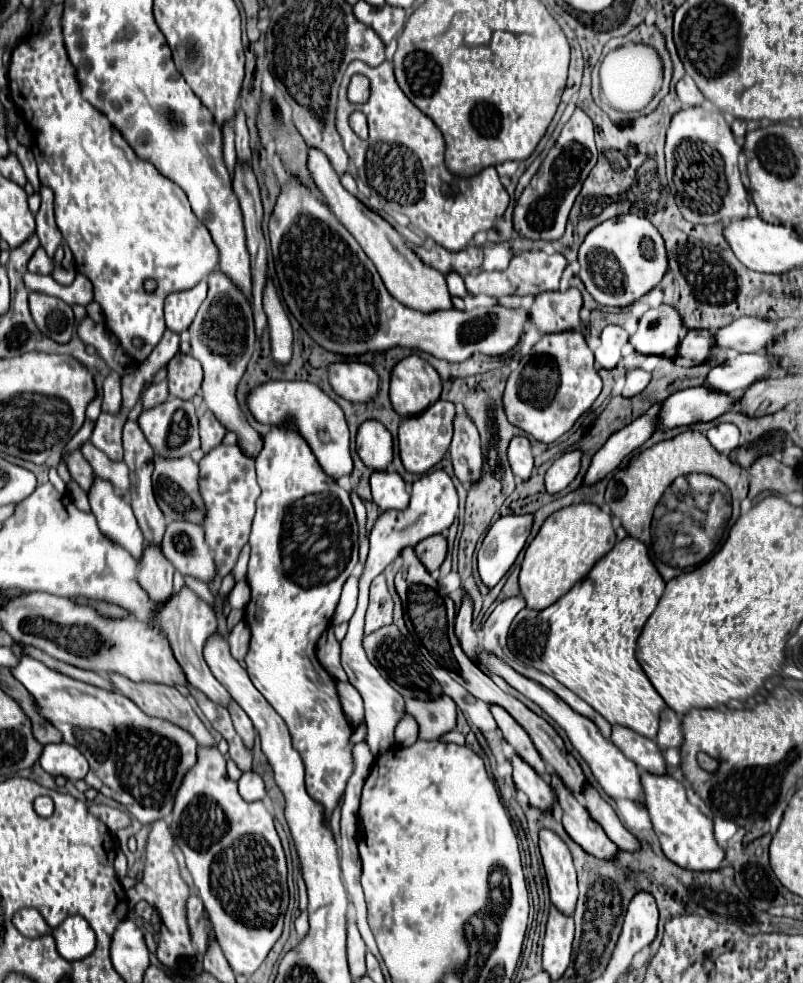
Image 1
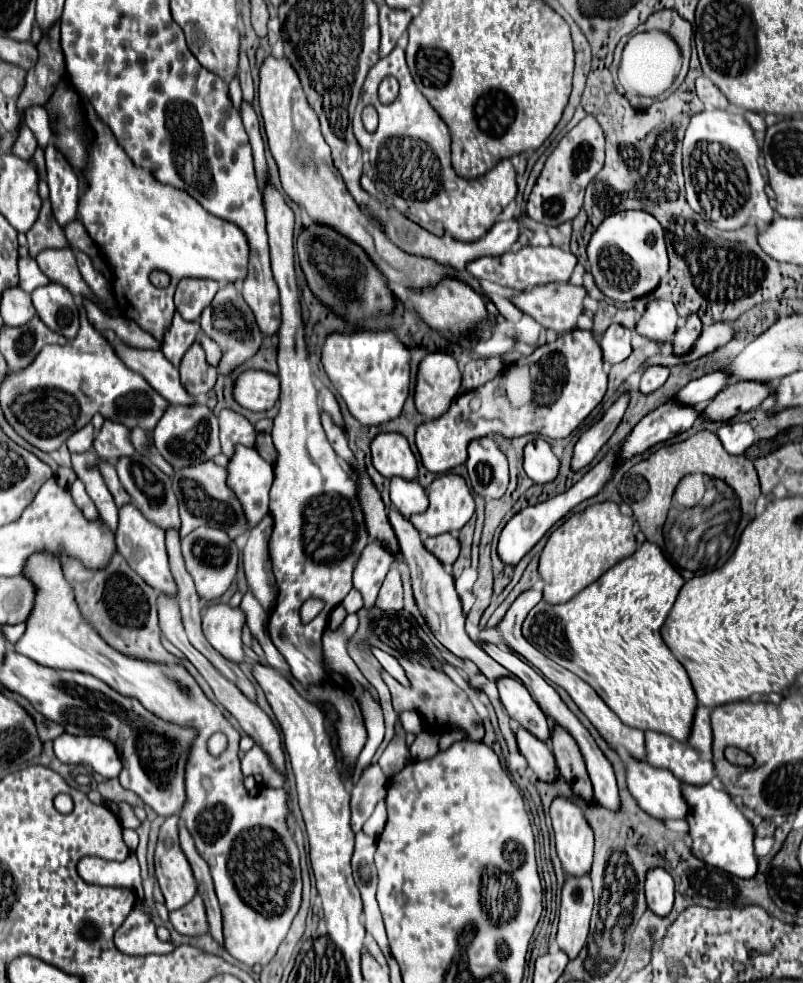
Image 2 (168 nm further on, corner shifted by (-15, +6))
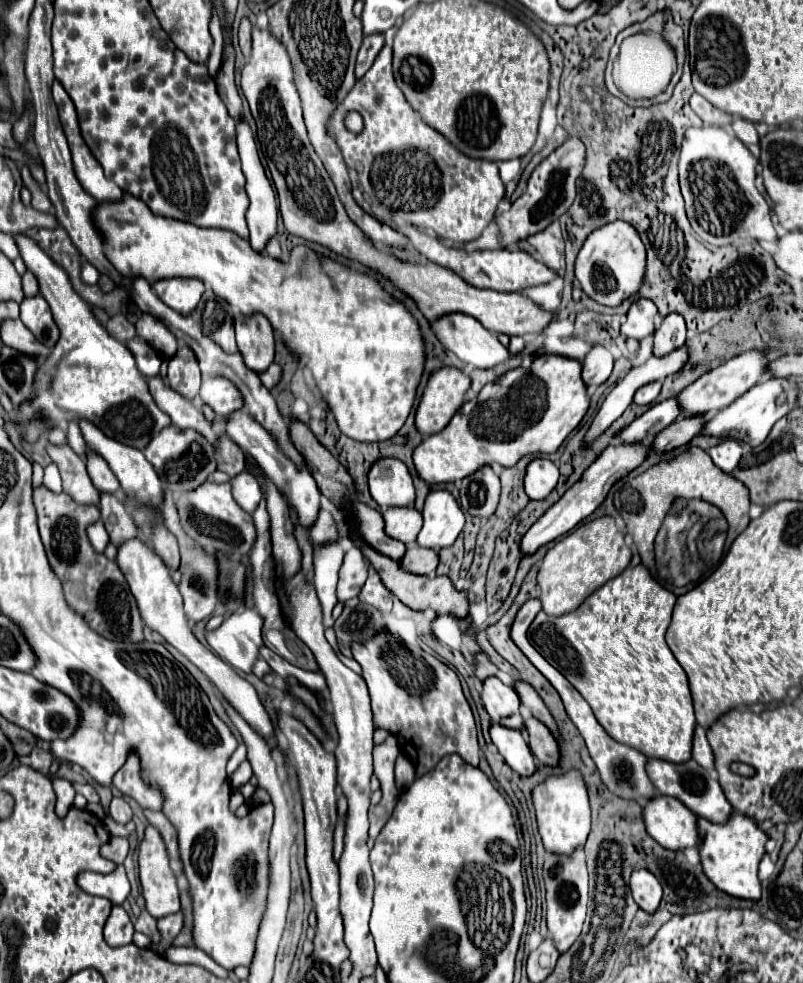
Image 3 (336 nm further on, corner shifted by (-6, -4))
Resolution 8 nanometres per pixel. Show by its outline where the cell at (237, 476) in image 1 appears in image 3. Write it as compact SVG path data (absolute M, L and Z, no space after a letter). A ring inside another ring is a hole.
M243 471L231 481L231 485L233 485L233 497L239 503L239 507L247 513L253 513L261 501L261 491L255 477Z

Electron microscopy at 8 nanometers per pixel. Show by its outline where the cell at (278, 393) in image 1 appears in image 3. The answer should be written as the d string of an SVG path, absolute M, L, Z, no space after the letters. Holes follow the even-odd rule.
M223 377L203 381L201 391L199 391L199 399L221 417L227 417L231 411L243 407L239 391L235 389L235 385L231 381L223 379Z

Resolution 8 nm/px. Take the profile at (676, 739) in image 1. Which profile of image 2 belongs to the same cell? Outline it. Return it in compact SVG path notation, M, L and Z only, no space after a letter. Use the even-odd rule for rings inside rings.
M702 705L696 707L688 745L696 751L710 753L710 749L712 749L712 729L710 729L710 709L708 707L702 707Z

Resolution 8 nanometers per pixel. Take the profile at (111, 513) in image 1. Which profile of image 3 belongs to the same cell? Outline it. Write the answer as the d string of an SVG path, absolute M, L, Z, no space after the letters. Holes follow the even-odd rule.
M131 539L131 541L125 541L119 547L117 565L123 571L129 587L131 587L131 593L133 593L133 597L137 601L143 623L149 625L153 631L157 631L179 653L183 653L195 667L199 667L207 675L207 679L217 687L217 691L223 695L223 699L227 699L227 703L231 703L231 707L235 711L239 711L241 717L245 717L245 721L259 735L263 735L267 741L271 741L273 735L275 735L275 727L273 727L273 723L269 719L269 713L265 711L255 687L249 681L245 681L231 665L227 665L227 661L223 661L219 655L215 655L209 647L205 647L193 635L193 631L189 627L189 621L187 621L187 617L183 613L181 593L179 593L177 585L173 583L173 579L169 575L169 569L167 569L167 565L163 565L161 557L157 553L153 553L153 549L147 543L143 543L141 539Z

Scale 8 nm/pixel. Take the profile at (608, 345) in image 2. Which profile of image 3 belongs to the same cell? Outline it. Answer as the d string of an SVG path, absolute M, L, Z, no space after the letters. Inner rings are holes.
M593 345L583 361L583 381L589 389L599 387L613 371L613 355L603 345Z

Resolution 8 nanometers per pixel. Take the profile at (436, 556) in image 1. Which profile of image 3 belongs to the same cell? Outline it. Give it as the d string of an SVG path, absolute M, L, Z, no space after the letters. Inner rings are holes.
M409 547L399 559L399 565L413 575L433 575L439 565L439 555L433 549Z

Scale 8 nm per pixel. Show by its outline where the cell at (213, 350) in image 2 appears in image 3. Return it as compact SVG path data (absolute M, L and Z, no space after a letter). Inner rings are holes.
M273 363L273 365L267 369L267 373L261 373L261 381L263 381L263 385L265 385L267 389L275 387L275 385L281 381L281 367Z

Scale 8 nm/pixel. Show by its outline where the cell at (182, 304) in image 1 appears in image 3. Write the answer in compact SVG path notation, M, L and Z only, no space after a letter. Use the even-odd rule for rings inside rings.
M169 277L169 279L153 281L153 291L165 305L179 311L181 315L187 315L197 307L205 287L203 287L203 281L199 279Z

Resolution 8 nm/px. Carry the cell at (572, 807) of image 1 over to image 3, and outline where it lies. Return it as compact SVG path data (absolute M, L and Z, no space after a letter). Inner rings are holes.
M535 717L525 719L525 731L529 737L529 749L535 757L535 761L539 759L545 765L557 765L559 749L557 749L557 743L555 743L555 737L551 735L551 731Z

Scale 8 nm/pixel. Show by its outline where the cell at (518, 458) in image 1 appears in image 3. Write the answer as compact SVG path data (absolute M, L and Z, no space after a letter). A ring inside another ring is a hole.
M533 459L525 475L525 493L531 499L545 499L559 481L559 469L549 459Z

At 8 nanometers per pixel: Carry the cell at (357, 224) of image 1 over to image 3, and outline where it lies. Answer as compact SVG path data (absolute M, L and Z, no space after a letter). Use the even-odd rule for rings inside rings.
M451 313L451 315L445 315L445 317L437 319L437 321L433 321L431 327L433 327L435 335L439 337L439 341L449 351L453 351L463 363L467 363L467 367L471 367L471 369L491 369L491 367L503 363L509 357L509 349L501 345L497 335L487 331L479 321L475 321L469 315Z

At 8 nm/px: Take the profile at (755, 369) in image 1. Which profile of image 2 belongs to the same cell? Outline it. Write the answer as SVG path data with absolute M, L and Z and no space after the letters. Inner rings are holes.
M718 369L714 373L706 373L700 379L690 381L684 389L680 389L674 399L678 399L684 405L694 405L696 409L704 409L728 383L730 383L732 375L728 375L728 371Z

